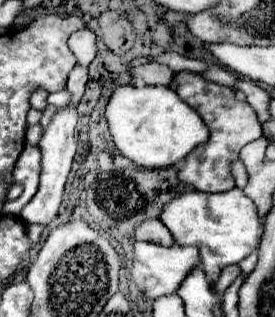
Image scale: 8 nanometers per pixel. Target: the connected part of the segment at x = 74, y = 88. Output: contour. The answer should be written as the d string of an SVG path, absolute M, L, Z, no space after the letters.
M74 66L74 70L70 72L70 78L68 78L68 84L66 84L66 90L72 94L70 106L78 106L80 104L80 98L84 94L86 82L88 82L88 70L82 68L82 66Z

